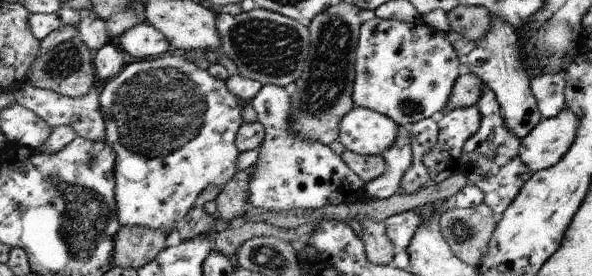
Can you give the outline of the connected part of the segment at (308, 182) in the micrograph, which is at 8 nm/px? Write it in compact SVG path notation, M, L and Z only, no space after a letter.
M274 84L262 85L250 103L265 131L258 159L252 166L248 180L248 201L251 206L269 212L286 210L299 213L301 208L317 210L327 204L367 199L365 183L345 164L341 155L337 155L329 145L296 135L287 120L292 112L290 89Z

